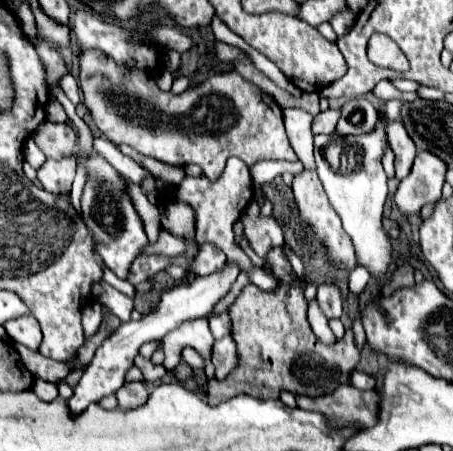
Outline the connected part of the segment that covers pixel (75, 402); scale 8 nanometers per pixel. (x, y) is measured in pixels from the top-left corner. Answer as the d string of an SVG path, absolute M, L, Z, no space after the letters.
M226 262L224 268L220 268L220 272L200 276L192 284L182 284L182 286L174 286L174 288L166 290L160 296L156 310L142 316L142 320L138 320L138 322L130 320L130 322L122 324L112 336L108 336L102 342L102 346L96 350L92 362L88 364L84 376L80 378L78 386L74 388L74 396L68 400L68 406L72 408L72 412L82 412L84 408L88 408L90 402L100 402L100 398L104 398L108 394L116 394L116 390L124 384L126 372L134 366L134 358L142 344L154 342L154 340L160 342L170 330L176 330L182 322L208 316L212 312L214 304L228 294L228 290L232 288L232 284L236 282L240 272L242 270L238 264Z

